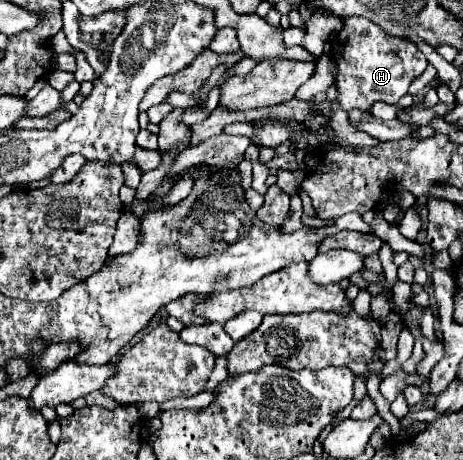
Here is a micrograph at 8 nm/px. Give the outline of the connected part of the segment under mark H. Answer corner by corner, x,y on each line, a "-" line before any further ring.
363,16
345,18
343,30
339,32
337,40
339,40
339,44
333,44
333,58
337,62
337,80
335,82
339,86
339,102
341,102
343,110
353,110
353,108
369,110
375,100
383,100
387,104
397,104
409,92
411,82
417,76
421,76
429,64
425,58
421,58
419,48
411,40
387,36
379,26
371,24
371,20
367,20

